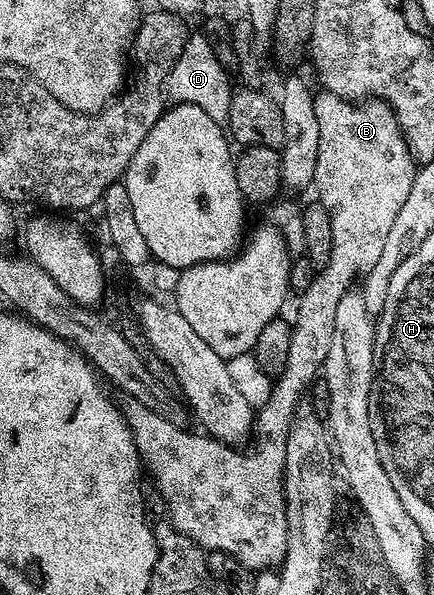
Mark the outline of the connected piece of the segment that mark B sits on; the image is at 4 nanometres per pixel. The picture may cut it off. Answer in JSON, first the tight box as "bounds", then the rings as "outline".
{"bounds":[122,92,418,572],"outline":[[[320,92],[316,94],[316,115],[318,116],[318,168],[314,168],[314,191],[315,197],[330,212],[330,229],[334,232],[334,248],[330,248],[330,260],[325,266],[319,267],[315,280],[306,288],[306,292],[299,295],[300,303],[296,306],[296,319],[291,319],[290,325],[292,335],[290,336],[290,357],[286,360],[286,368],[273,381],[270,400],[259,407],[258,413],[254,418],[254,430],[258,437],[255,439],[256,447],[253,450],[249,448],[237,448],[228,446],[224,442],[209,436],[207,433],[191,434],[188,428],[176,426],[170,419],[162,417],[156,410],[151,410],[146,404],[125,401],[122,406],[124,418],[128,421],[130,432],[134,436],[134,444],[140,453],[140,461],[150,473],[156,477],[156,486],[160,489],[160,494],[164,497],[164,502],[168,505],[167,521],[171,522],[172,527],[186,536],[190,536],[199,546],[203,546],[205,551],[226,552],[234,556],[246,569],[259,572],[262,570],[271,570],[279,567],[287,550],[287,504],[284,502],[284,453],[286,452],[287,436],[291,430],[291,424],[295,420],[297,407],[300,406],[302,399],[305,397],[304,389],[308,384],[315,380],[321,373],[326,352],[330,352],[330,340],[334,340],[334,314],[338,308],[338,300],[346,296],[353,289],[352,281],[363,275],[368,267],[373,266],[378,261],[378,256],[382,256],[382,247],[386,244],[386,235],[390,233],[390,227],[394,225],[394,219],[398,217],[398,212],[402,209],[402,204],[406,204],[406,196],[410,196],[410,188],[414,188],[414,176],[418,169],[418,163],[411,150],[408,149],[408,140],[404,136],[404,131],[400,129],[400,121],[396,119],[396,114],[392,111],[391,106],[383,100],[372,100],[367,104],[353,104],[346,98],[339,98],[337,94],[331,92]]]}

